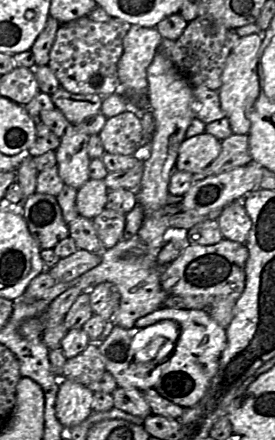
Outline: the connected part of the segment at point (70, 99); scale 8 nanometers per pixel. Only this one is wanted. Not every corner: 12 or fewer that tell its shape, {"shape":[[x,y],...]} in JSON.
{"shape":[[60,87],[51,100],[72,125],[100,113],[103,97]]}

